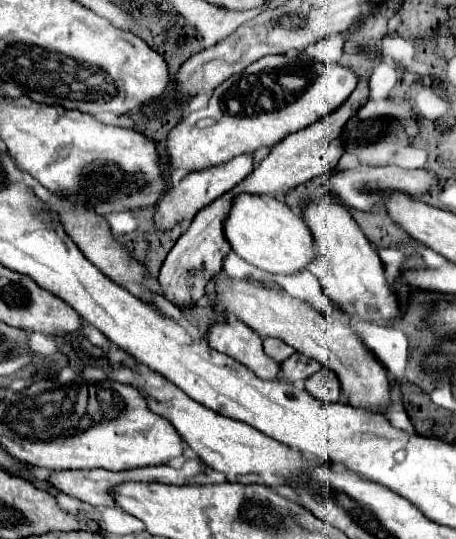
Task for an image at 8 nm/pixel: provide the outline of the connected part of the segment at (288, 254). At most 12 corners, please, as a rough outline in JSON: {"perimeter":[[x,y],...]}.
{"perimeter":[[239,193],[223,221],[231,249],[267,273],[297,273],[311,231],[283,201]]}

